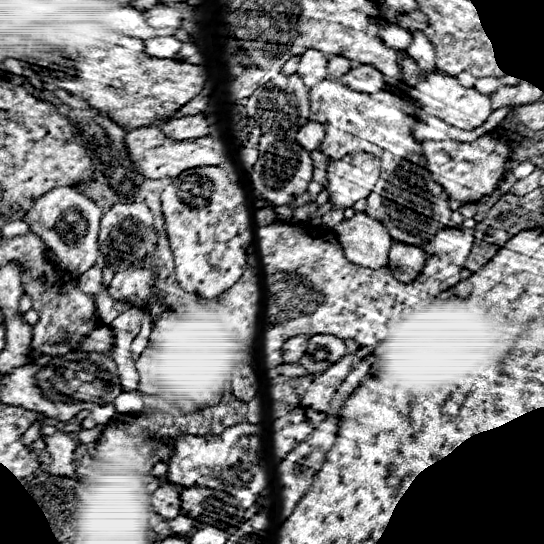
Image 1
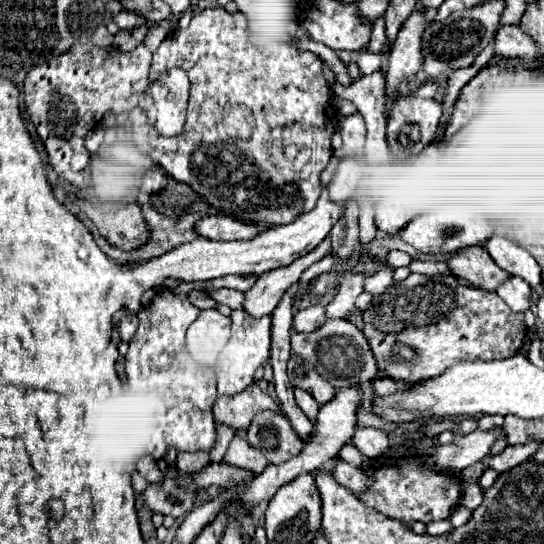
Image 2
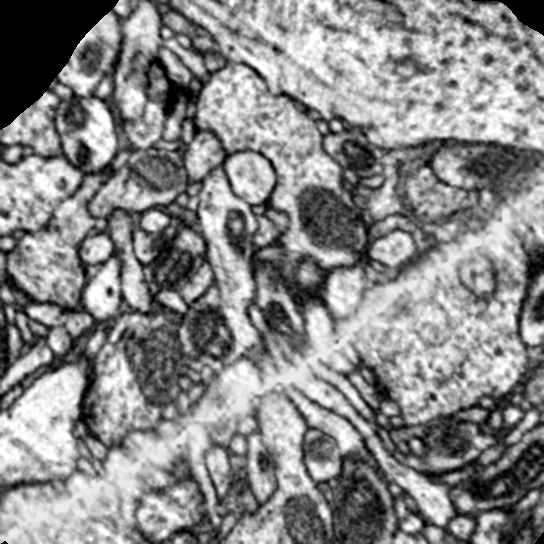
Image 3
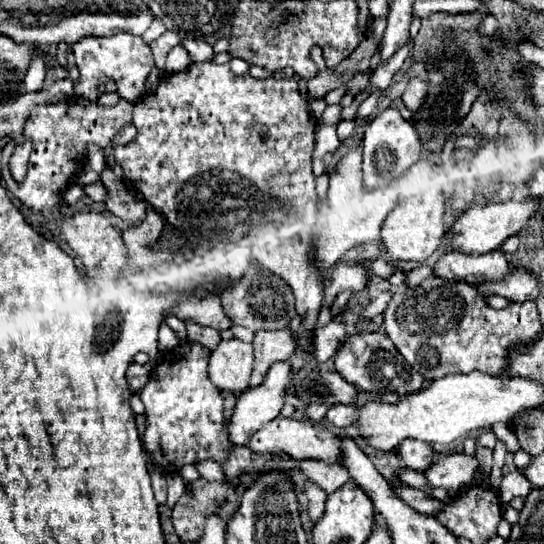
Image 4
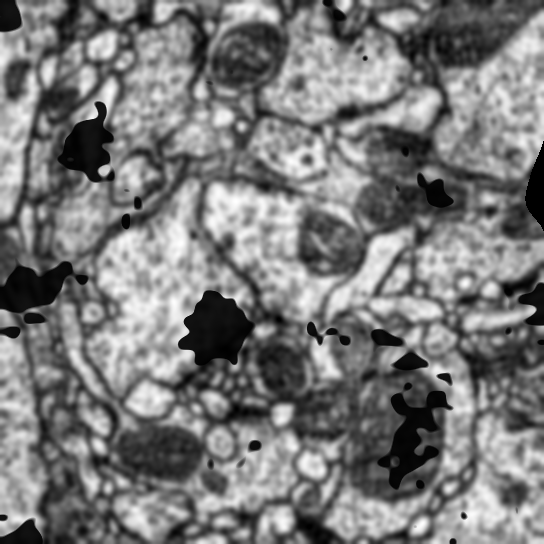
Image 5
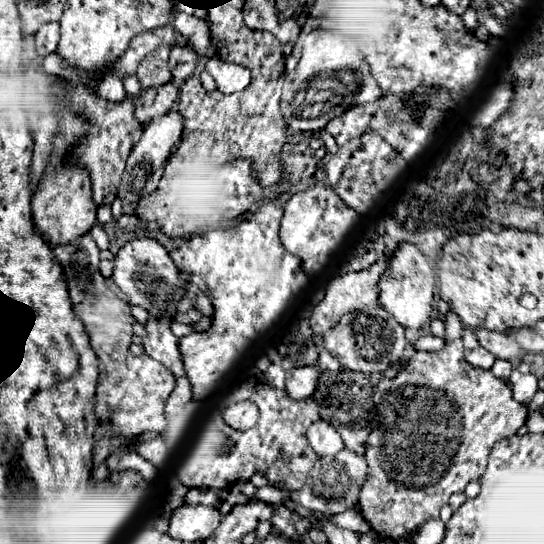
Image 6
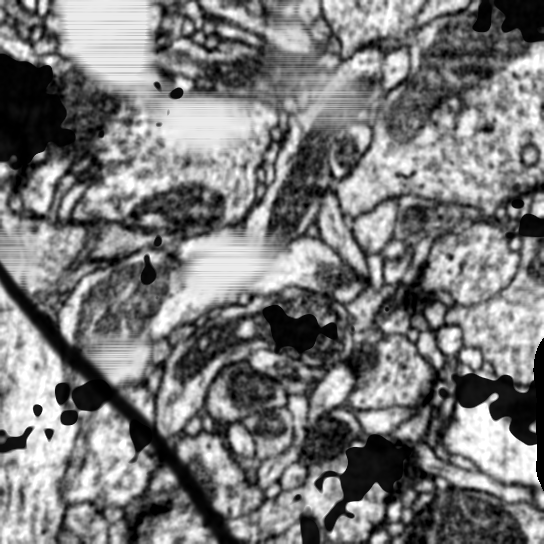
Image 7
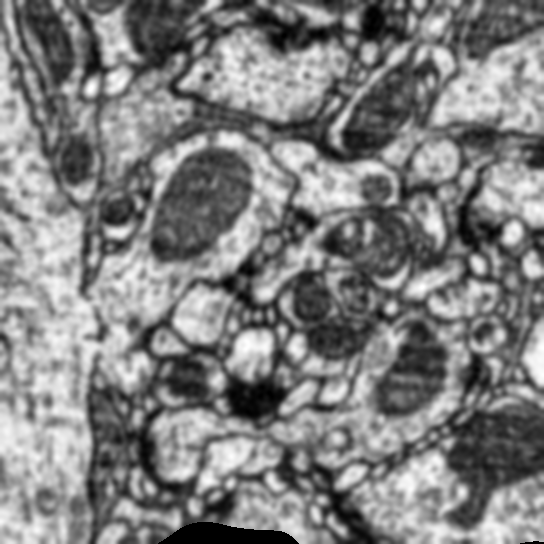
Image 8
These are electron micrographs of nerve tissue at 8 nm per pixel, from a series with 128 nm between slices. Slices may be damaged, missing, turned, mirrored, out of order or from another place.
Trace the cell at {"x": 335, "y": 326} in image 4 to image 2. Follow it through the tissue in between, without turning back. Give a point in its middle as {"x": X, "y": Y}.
{"x": 309, "y": 319}

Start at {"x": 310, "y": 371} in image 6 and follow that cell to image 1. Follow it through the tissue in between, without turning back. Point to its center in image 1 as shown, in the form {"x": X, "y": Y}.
{"x": 310, "y": 136}

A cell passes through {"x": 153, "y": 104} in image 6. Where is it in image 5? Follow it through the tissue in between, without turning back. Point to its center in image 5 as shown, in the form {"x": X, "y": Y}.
{"x": 77, "y": 88}

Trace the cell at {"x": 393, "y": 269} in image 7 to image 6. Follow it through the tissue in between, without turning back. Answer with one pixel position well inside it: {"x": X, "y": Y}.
{"x": 406, "y": 294}

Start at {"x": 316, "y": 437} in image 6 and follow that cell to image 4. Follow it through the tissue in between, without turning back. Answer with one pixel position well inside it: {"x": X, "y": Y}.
{"x": 419, "y": 455}

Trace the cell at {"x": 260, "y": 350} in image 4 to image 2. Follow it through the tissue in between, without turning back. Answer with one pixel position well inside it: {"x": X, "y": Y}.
{"x": 261, "y": 301}

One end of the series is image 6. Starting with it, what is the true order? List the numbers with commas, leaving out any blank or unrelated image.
6, 5, 1, 8, 7, 3, 2, 4

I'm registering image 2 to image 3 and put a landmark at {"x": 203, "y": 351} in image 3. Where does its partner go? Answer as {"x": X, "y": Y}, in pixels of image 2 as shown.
{"x": 385, "y": 280}

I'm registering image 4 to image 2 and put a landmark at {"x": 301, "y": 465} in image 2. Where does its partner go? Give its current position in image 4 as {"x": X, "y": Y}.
{"x": 338, "y": 483}

